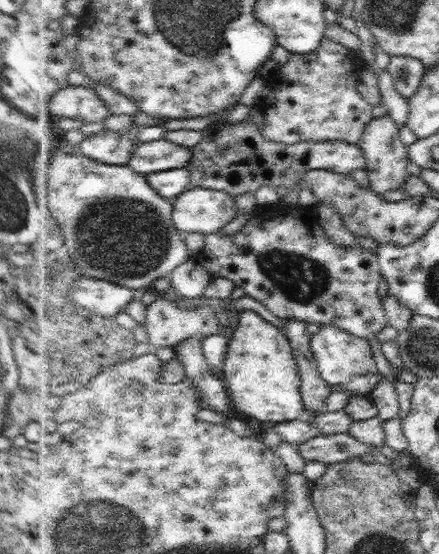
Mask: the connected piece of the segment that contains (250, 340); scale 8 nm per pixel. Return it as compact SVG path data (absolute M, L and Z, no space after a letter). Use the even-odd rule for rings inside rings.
M255 310L240 314L223 378L230 388L233 405L243 413L275 424L305 417L303 380L289 335Z

